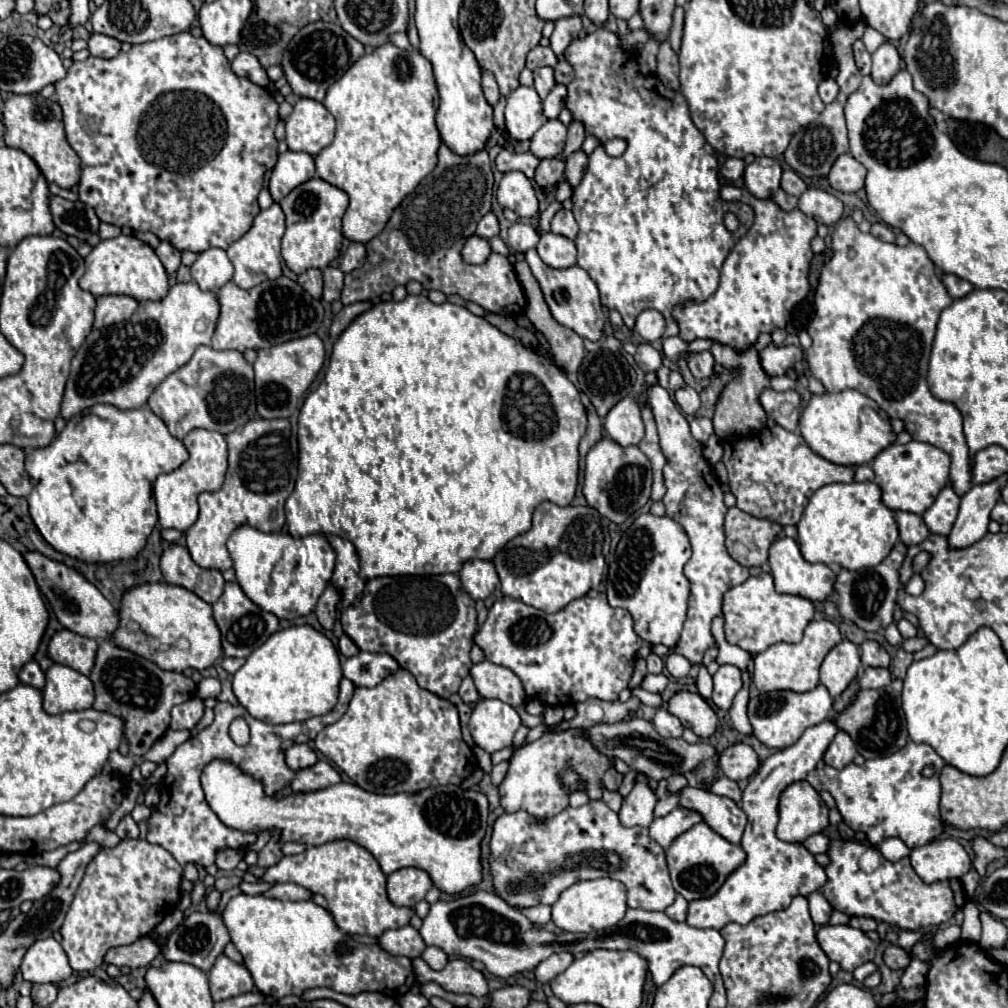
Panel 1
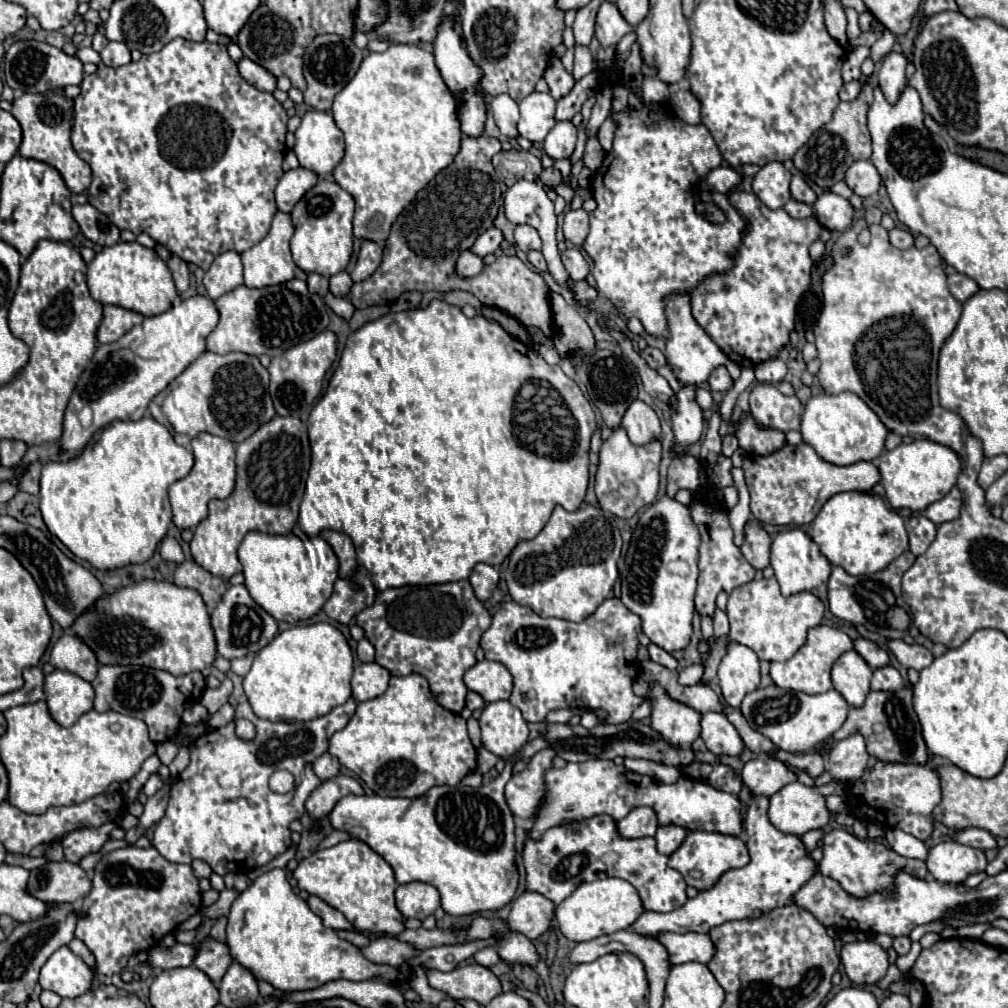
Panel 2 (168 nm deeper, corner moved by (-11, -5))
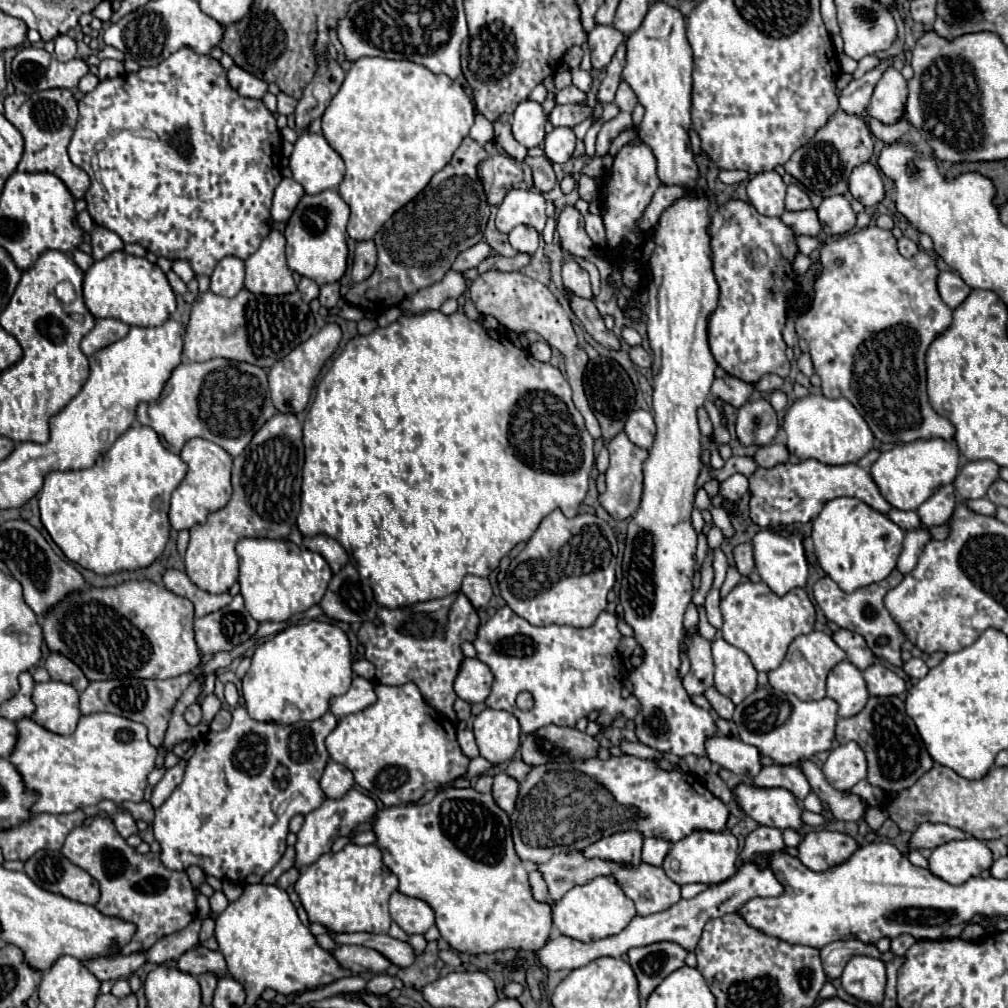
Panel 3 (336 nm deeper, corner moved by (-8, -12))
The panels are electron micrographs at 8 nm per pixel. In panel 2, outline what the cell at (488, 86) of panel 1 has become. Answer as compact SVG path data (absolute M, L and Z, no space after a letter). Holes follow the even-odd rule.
M498 95L492 99L492 113L494 113L494 121L500 129L502 135L506 135L508 139L516 139L518 131L516 131L516 123L518 123L518 105L514 99L510 99L508 95Z

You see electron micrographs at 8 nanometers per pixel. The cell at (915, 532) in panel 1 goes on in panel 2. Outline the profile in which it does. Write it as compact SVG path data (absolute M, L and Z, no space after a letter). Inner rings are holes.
M922 513L912 515L906 521L906 529L910 535L910 551L914 555L922 555L930 547L932 539L936 537L936 525Z

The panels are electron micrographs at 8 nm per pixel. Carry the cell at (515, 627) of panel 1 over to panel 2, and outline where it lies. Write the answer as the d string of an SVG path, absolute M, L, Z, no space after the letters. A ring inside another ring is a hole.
M606 599L594 615L584 619L582 623L572 623L566 619L544 619L536 615L532 609L522 607L514 601L504 601L500 609L492 617L490 629L482 635L480 647L486 653L486 659L498 661L506 665L514 679L514 689L510 693L510 703L518 707L528 723L542 723L546 715L554 709L574 709L574 707L590 707L606 713L604 723L626 723L634 709L644 703L644 697L634 695L632 681L638 675L638 633L642 631L640 617L624 607L620 599Z

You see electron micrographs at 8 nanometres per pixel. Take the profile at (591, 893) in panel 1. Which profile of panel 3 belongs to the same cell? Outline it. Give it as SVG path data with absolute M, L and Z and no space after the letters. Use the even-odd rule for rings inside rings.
M601 876L585 886L575 886L573 890L569 890L561 898L561 902L557 902L553 908L553 924L563 936L575 938L579 942L593 942L599 938L619 934L635 914L637 912L635 912L633 900L623 894L617 882Z

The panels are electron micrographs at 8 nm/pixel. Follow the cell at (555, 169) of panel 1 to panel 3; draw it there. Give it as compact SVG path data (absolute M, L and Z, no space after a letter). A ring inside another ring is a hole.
M541 156L541 158L525 158L525 162L531 166L531 170L533 170L533 182L535 182L535 188L539 190L539 192L549 192L549 190L553 190L553 186L555 186L555 174L553 174L553 168L551 168L551 162L545 158L545 156Z

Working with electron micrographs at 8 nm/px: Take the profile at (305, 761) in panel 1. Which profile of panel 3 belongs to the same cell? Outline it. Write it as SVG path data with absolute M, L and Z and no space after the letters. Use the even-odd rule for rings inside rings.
M329 760L319 784L327 798L341 798L355 784L355 780L353 780L353 774L345 766Z

